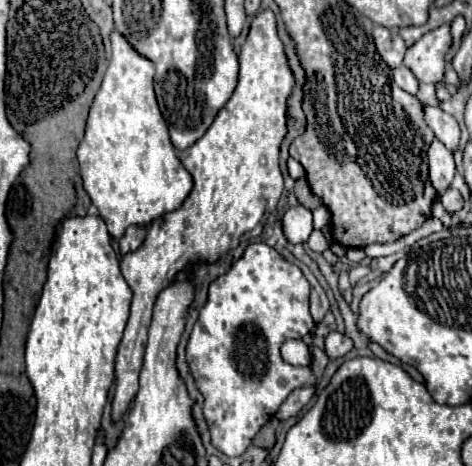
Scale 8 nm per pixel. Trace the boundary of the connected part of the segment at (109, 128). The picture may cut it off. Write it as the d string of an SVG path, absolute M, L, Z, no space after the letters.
M117 29L111 31L111 61L103 77L103 85L93 99L87 131L77 149L79 169L83 177L83 187L89 193L93 205L99 209L99 215L107 223L111 237L119 239L127 225L149 225L155 217L175 211L191 191L191 175L183 169L177 151L169 141L167 123L157 107L153 91L153 73L155 65L139 55L133 45Z

